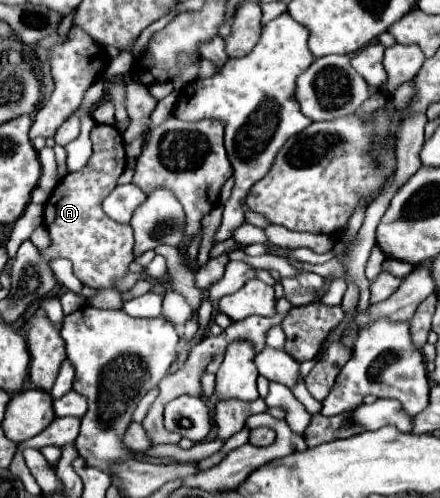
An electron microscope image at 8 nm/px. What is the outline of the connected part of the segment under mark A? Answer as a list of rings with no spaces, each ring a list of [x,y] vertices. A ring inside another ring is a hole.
[[[95,124],[91,130],[91,142],[93,142],[93,154],[89,162],[77,170],[69,172],[53,190],[51,198],[45,204],[45,226],[51,234],[51,246],[41,250],[47,260],[53,258],[67,258],[73,262],[73,272],[81,280],[81,284],[91,286],[91,288],[113,288],[115,278],[121,278],[127,274],[127,266],[133,262],[133,230],[131,226],[121,226],[119,222],[111,220],[103,210],[101,202],[109,192],[117,186],[117,178],[125,170],[125,148],[123,148],[123,138],[115,126],[109,124]]]

